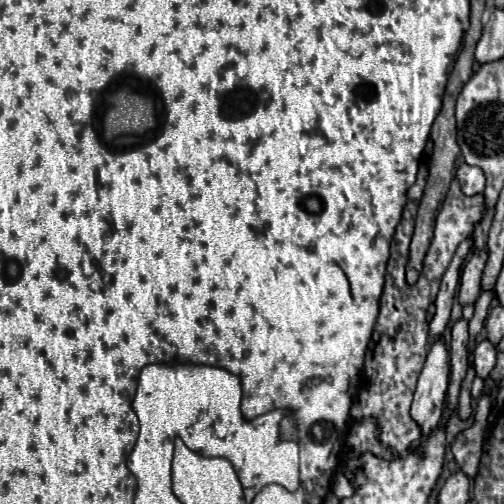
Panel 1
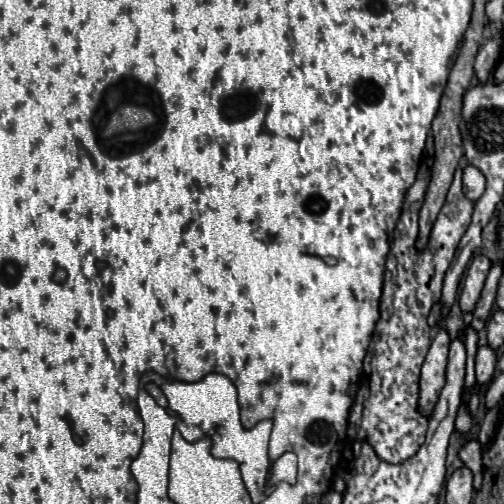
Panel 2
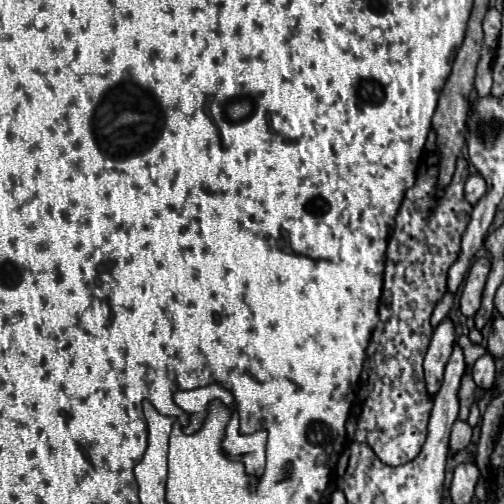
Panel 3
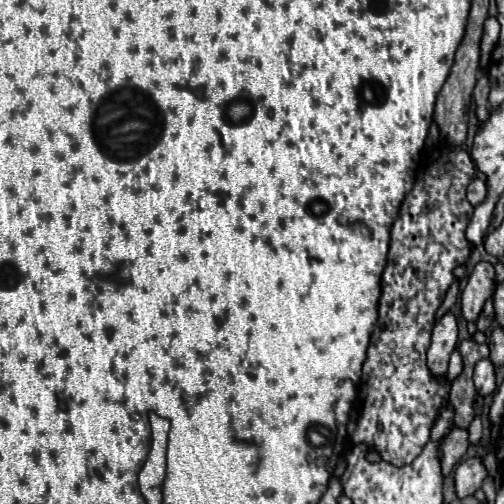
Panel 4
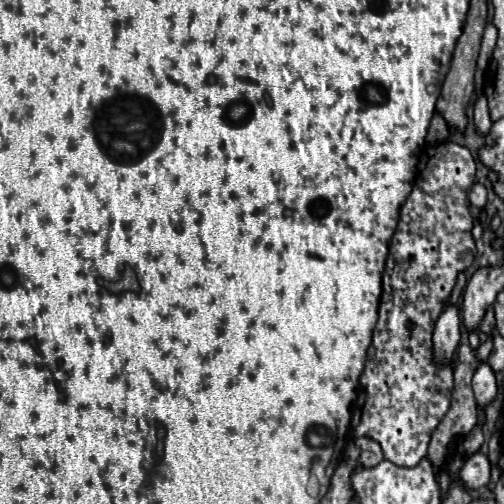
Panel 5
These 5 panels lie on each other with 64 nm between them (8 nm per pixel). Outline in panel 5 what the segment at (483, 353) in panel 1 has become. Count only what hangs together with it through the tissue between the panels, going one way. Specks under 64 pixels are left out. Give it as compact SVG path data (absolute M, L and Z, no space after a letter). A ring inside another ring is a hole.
M486 362L480 364L480 368L476 370L474 380L472 380L472 388L474 388L474 398L476 398L478 406L482 406L482 408L486 408L496 398L498 384L496 384L492 368Z

